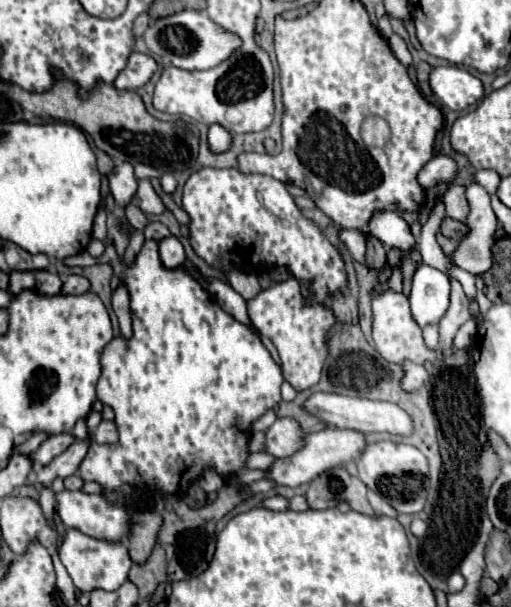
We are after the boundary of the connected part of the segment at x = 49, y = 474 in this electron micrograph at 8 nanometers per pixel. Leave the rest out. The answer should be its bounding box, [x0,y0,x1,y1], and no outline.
[36,438,90,486]

